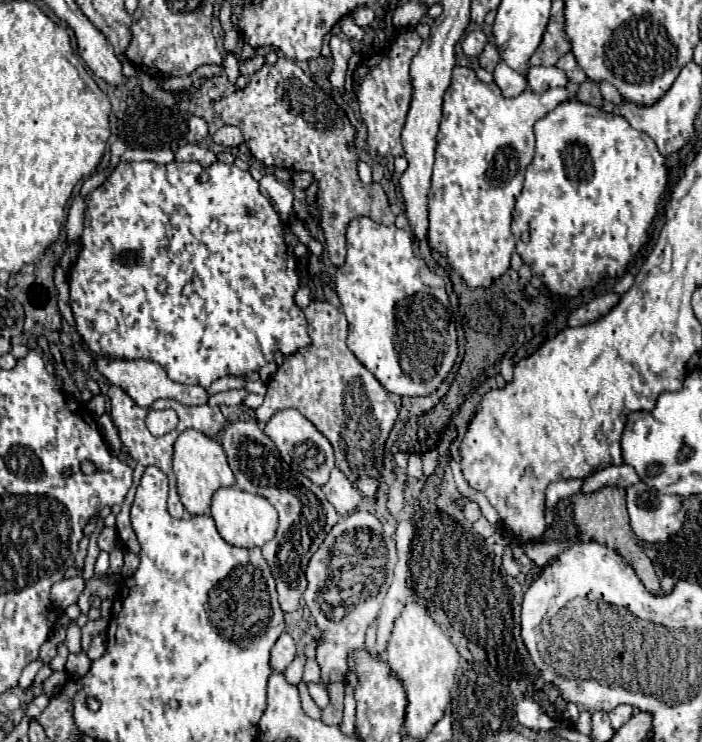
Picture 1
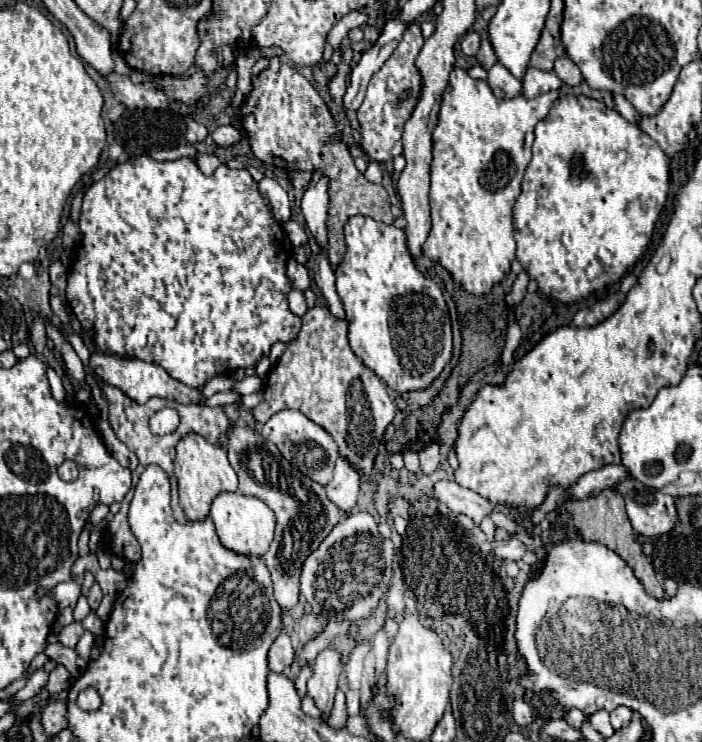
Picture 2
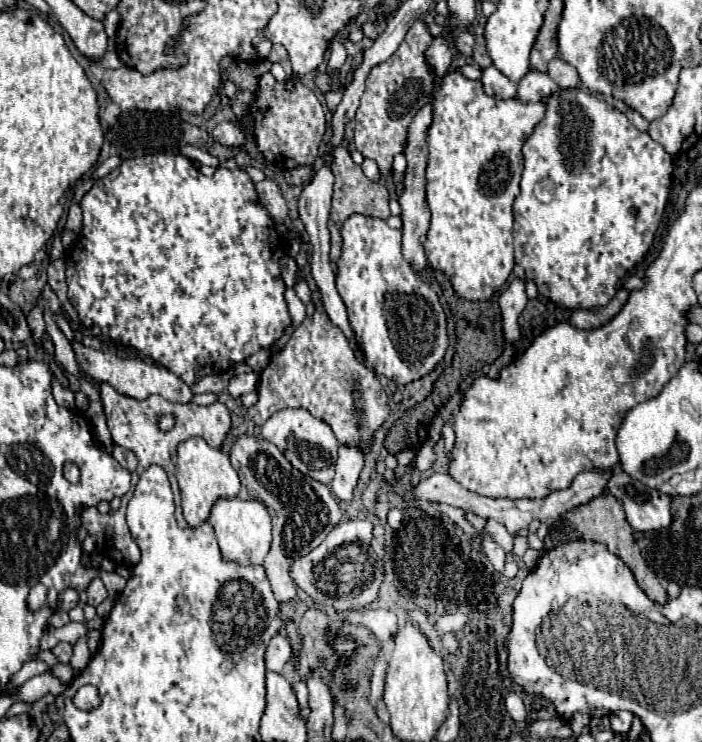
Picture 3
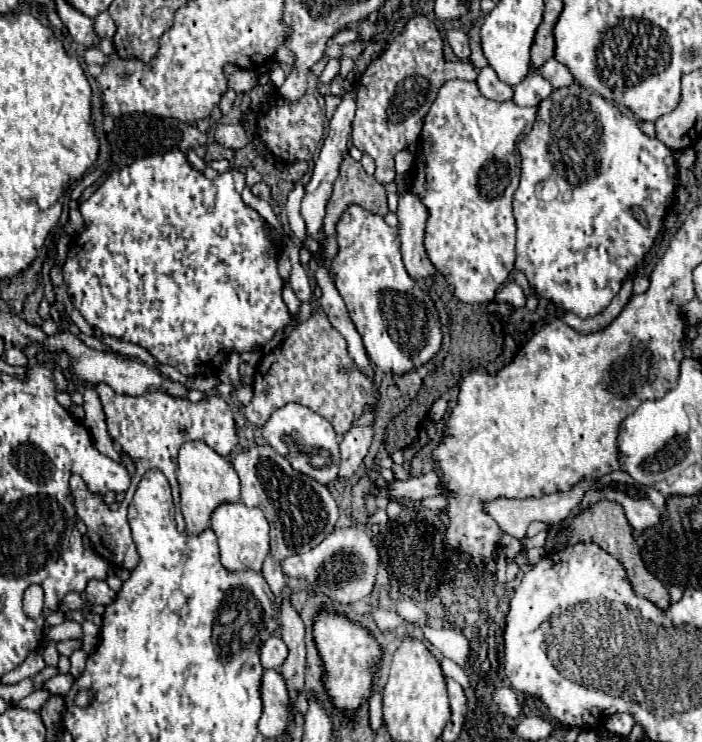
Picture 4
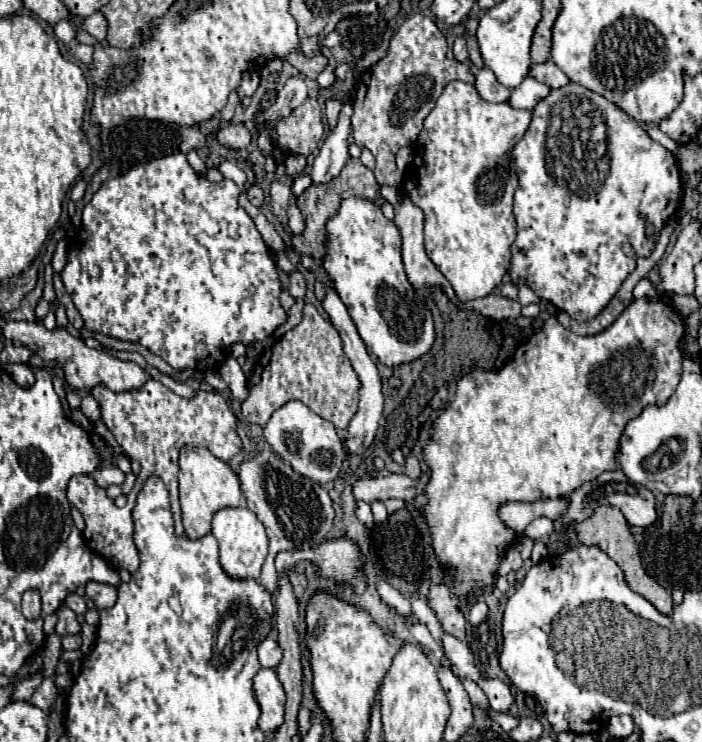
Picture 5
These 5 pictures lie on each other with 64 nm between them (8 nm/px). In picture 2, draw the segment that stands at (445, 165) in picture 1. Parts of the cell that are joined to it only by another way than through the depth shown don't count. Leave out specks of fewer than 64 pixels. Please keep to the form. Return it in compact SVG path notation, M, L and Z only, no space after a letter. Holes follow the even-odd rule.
M454 68L450 72L450 82L442 94L438 124L434 128L434 160L430 166L432 230L424 244L424 252L452 272L454 280L470 294L480 296L490 292L490 288L502 282L510 272L516 250L512 236L512 206L520 194L524 170L532 158L534 126L548 116L558 96L558 90L550 90L532 100L524 94L504 100L494 96L488 82L472 78L464 68Z

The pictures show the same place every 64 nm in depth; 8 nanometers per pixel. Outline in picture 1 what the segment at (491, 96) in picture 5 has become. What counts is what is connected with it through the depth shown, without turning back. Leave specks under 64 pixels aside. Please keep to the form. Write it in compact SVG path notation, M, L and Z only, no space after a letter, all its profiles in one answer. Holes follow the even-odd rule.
M500 62L494 70L494 82L498 84L498 88L502 90L504 96L514 98L518 94L522 94L528 88L528 80L524 74L512 70L508 64Z

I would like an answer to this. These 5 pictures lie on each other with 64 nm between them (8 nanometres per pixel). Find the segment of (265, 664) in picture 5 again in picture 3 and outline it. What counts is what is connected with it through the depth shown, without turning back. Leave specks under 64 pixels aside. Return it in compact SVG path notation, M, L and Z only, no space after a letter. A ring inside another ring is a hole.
M276 634L266 650L266 668L270 672L282 672L284 664L292 658L292 646L286 634Z

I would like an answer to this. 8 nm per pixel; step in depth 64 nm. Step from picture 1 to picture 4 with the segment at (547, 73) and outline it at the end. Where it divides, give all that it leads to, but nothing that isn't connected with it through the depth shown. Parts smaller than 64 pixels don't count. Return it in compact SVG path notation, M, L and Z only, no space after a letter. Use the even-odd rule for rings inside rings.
M532 70L518 86L514 86L514 102L520 106L538 106L552 92L554 86L544 76Z

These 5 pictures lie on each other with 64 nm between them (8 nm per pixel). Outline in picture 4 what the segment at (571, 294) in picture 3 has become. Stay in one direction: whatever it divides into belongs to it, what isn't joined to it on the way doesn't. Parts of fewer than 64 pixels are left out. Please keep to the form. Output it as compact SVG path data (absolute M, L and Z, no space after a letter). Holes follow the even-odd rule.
M568 86L558 88L540 102L540 112L536 118L536 124L532 132L518 144L520 158L522 158L522 176L520 186L514 194L514 218L516 218L516 270L522 270L530 282L530 286L536 290L540 298L552 300L556 306L564 308L566 312L574 312L578 316L594 316L596 312L604 310L612 298L618 294L622 282L634 272L636 264L646 256L646 252L652 248L656 234L660 232L662 218L666 214L668 204L674 196L674 176L676 176L676 162L672 156L672 150L668 150L660 140L646 136L634 118L628 118L622 114L616 106L608 104L600 94L592 94L584 90L582 86Z

